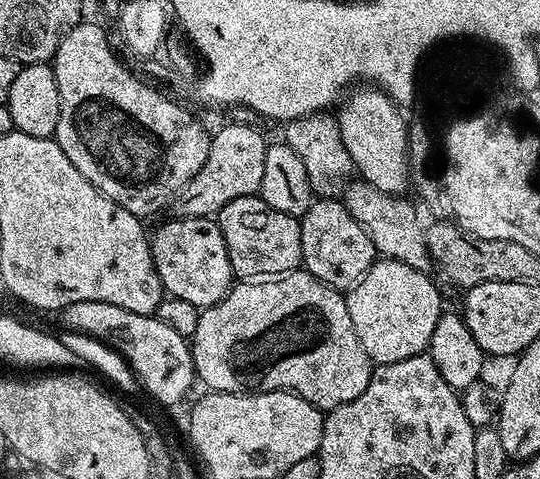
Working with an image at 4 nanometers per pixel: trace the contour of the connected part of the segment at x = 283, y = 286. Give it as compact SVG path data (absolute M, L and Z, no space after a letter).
M304 268L292 270L290 274L274 277L272 280L241 280L229 287L228 294L223 300L219 300L213 306L206 306L199 316L199 328L195 328L191 339L193 351L193 369L196 377L210 391L222 390L228 394L240 394L242 392L260 392L262 390L288 390L290 394L297 394L303 400L307 400L312 406L316 406L322 412L328 412L339 408L339 404L347 404L347 400L355 400L373 375L374 363L369 361L363 344L359 344L359 336L355 336L355 324L351 324L351 312L347 312L345 303L346 295L326 282L320 282L315 276L308 274Z

